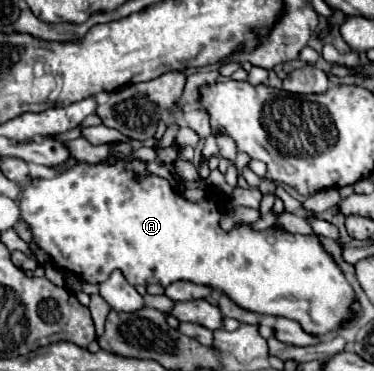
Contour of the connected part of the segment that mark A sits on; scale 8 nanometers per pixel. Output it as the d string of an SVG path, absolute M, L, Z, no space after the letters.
M109 157L107 165L97 167L75 163L57 177L39 179L39 187L21 193L21 219L29 223L35 241L49 253L57 267L75 273L87 283L101 283L115 269L119 269L131 285L159 283L167 287L179 279L195 281L221 289L247 311L293 319L311 335L325 335L353 319L353 303L357 301L357 295L343 277L339 265L319 243L317 235L293 235L281 229L251 231L249 225L223 231L219 227L219 205L223 201L219 195L211 195L201 203L191 203L169 187L165 179L139 179L133 173L143 175L145 163L125 163L115 157Z

